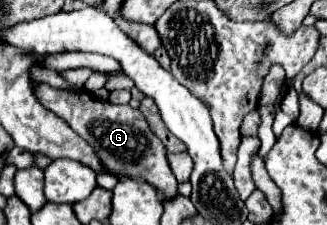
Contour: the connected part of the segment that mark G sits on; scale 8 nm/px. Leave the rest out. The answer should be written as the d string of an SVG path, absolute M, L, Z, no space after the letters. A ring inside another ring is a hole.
M33 84L33 94L39 102L43 102L43 106L51 112L55 112L57 116L61 116L75 134L79 134L99 156L103 168L113 174L115 178L135 178L135 180L145 180L151 186L155 186L157 190L163 192L163 200L173 200L177 196L177 180L171 172L171 168L167 166L167 152L165 146L159 142L159 138L151 132L147 120L143 118L143 114L139 110L133 110L129 104L117 106L111 102L99 102L91 92L73 92L73 90L59 90L53 88L49 84Z

